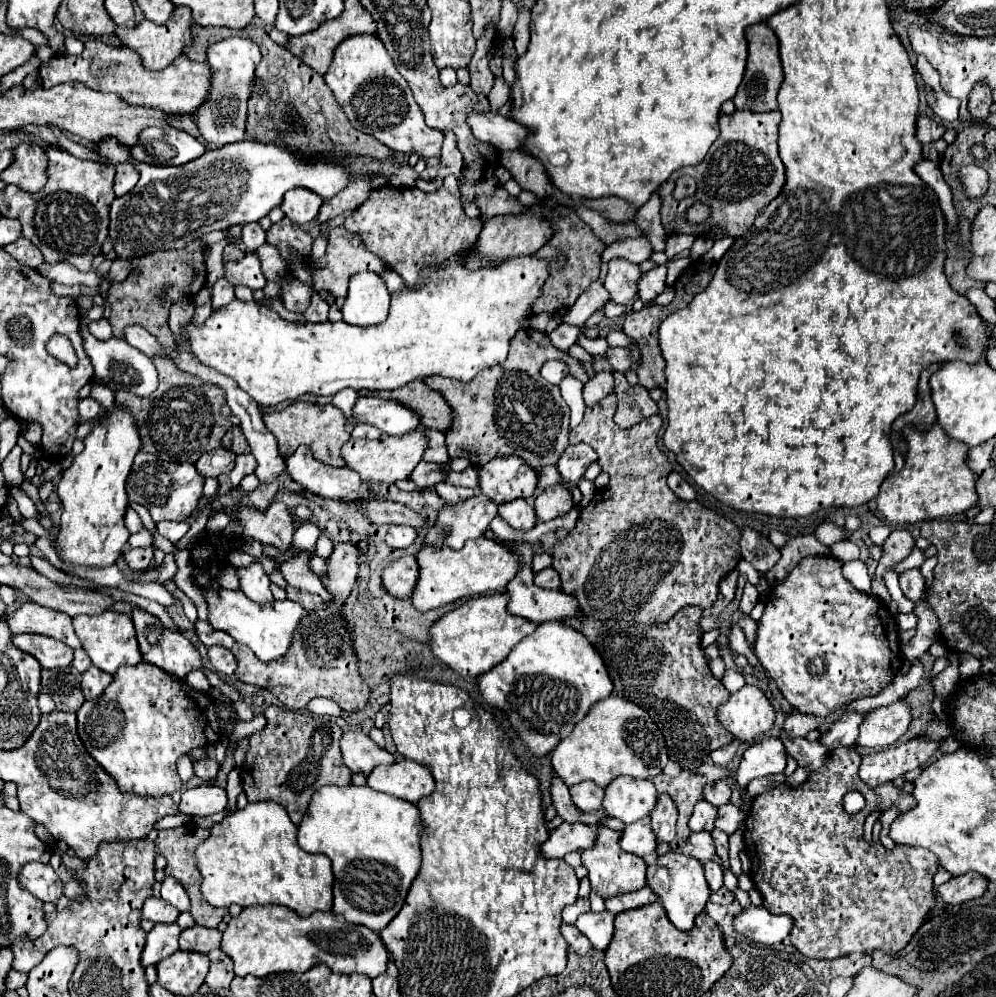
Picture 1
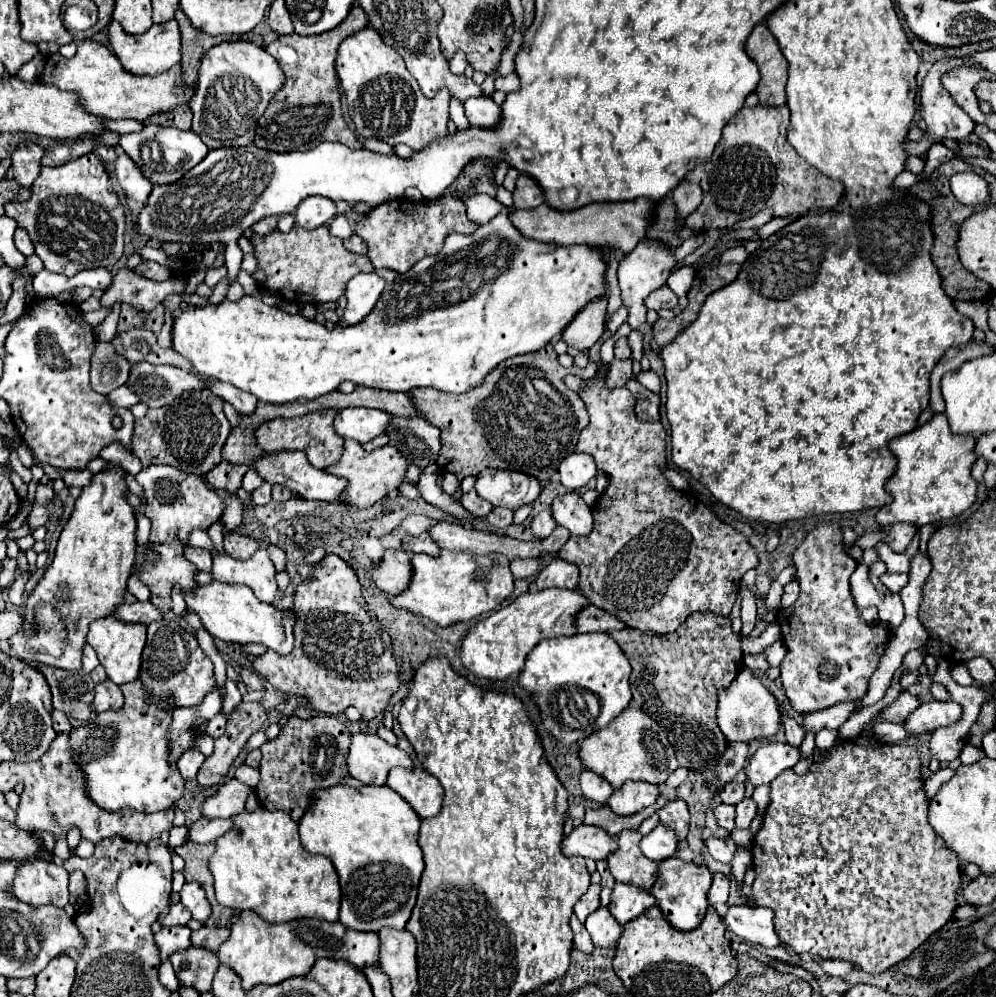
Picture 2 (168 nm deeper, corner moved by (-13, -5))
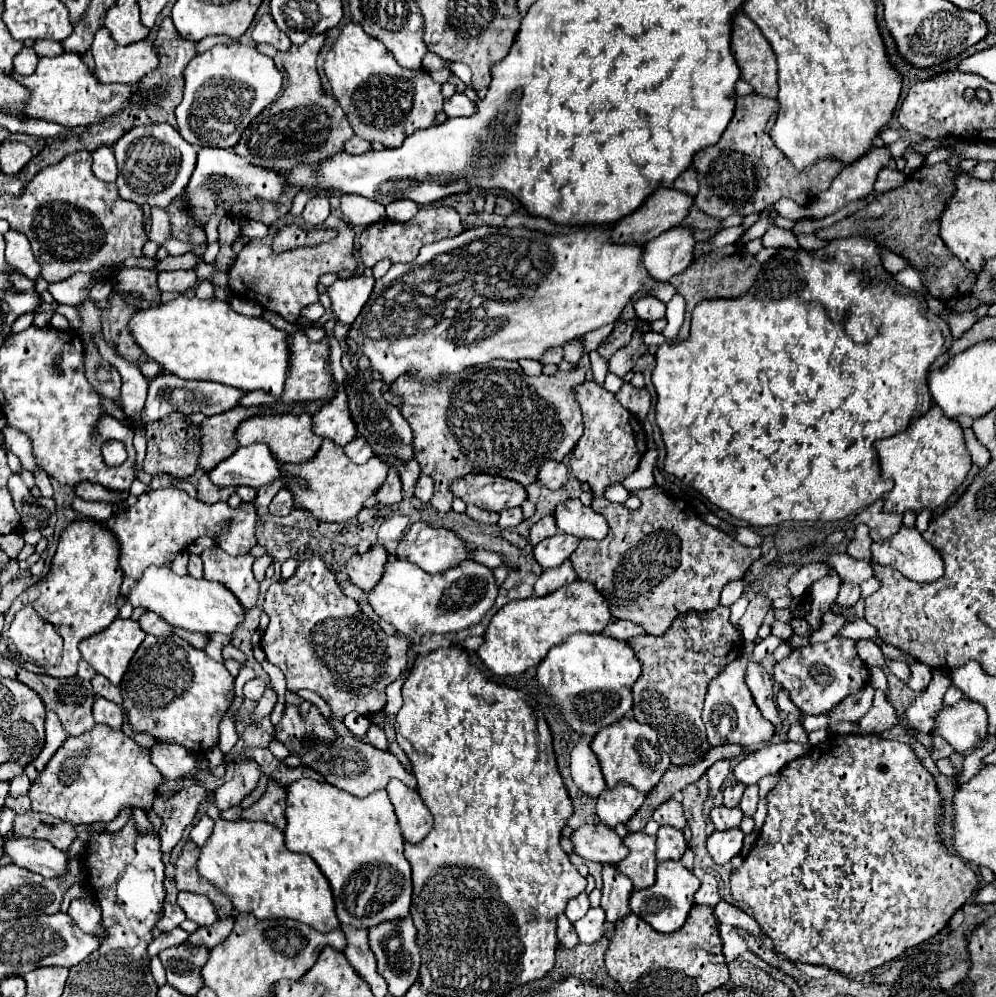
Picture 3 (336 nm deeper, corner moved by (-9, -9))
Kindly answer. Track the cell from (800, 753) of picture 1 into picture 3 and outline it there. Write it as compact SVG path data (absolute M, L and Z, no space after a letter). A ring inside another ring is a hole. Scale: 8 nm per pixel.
M748 660L748 670L746 670L746 684L756 700L756 706L760 708L762 716L768 718L770 722L774 722L774 726L780 724L778 720L778 708L774 702L774 680L772 676L762 668L762 664Z

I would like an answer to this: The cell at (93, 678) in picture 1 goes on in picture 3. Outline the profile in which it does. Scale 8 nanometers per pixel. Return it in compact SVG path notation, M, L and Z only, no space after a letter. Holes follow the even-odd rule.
M98 698L92 706L92 712L94 712L94 720L96 724L106 724L114 730L122 730L122 724L124 724L124 716L122 716L122 708L114 702L108 702L104 698Z

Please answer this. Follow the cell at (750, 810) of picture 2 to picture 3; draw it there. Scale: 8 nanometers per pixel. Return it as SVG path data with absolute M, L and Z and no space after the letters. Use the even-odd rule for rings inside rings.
M752 784L746 788L744 796L742 796L742 802L740 802L740 810L746 814L746 816L752 816L756 812L756 804L758 804L758 784Z

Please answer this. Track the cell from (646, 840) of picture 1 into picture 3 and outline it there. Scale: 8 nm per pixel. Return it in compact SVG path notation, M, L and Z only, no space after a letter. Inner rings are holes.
M662 826L656 834L656 858L660 860L680 860L688 850L686 836L682 830L672 826Z

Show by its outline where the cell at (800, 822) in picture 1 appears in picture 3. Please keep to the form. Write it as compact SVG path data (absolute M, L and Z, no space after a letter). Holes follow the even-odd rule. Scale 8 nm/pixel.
M834 734L828 736L818 746L784 766L780 772L778 786L768 794L768 816L760 830L758 840L754 842L750 854L744 858L740 868L734 868L730 874L730 892L732 898L744 902L750 908L750 914L760 924L762 932L772 938L774 950L780 952L790 962L804 964L822 964L836 972L846 974L848 978L860 978L864 972L878 968L896 956L900 956L906 948L912 948L934 934L938 934L952 914L964 906L964 902L978 890L978 876L970 870L958 856L950 854L942 844L938 834L938 822L942 818L942 798L936 788L932 774L920 764L916 754L908 744L898 740L882 738L880 734Z

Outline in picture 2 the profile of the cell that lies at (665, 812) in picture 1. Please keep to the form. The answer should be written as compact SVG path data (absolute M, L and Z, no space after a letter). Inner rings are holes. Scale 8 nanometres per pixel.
M676 798L674 802L668 802L664 808L658 810L658 816L660 816L662 824L666 824L668 828L672 828L676 832L680 842L686 838L690 814L688 814L688 806L686 806L684 800Z

